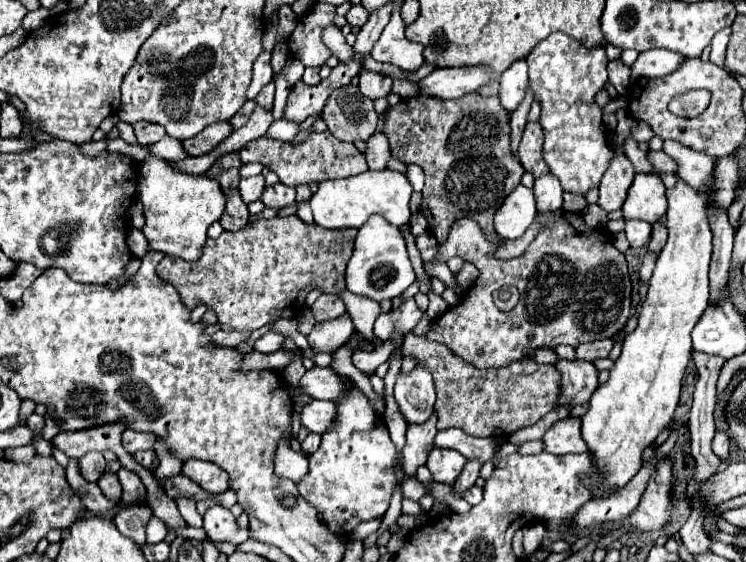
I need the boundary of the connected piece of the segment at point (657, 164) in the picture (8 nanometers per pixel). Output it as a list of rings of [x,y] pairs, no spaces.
[[[662,150],[660,152],[648,152],[648,160],[652,162],[652,166],[658,170],[658,172],[676,172],[678,170],[678,164],[674,164],[674,160],[664,154]]]

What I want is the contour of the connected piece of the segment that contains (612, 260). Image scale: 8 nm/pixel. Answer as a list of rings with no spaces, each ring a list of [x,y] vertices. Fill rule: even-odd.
[[[538,214],[536,220],[550,222],[550,226],[536,236],[536,240],[520,258],[508,262],[500,262],[492,256],[492,252],[496,252],[496,246],[486,240],[482,228],[474,220],[462,218],[452,226],[446,242],[440,244],[440,252],[434,260],[462,256],[480,270],[480,276],[472,284],[470,292],[466,292],[466,298],[460,302],[460,306],[452,310],[452,314],[438,316],[438,322],[432,324],[426,338],[446,344],[450,352],[454,352],[456,356],[480,370],[494,370],[510,362],[524,360],[532,356],[532,352],[538,348],[556,348],[560,344],[570,344],[576,348],[584,342],[612,338],[616,332],[624,328],[632,310],[632,282],[626,258],[612,246],[610,236],[606,232],[590,232],[584,224],[582,214]],[[502,286],[518,286],[520,290],[520,302],[510,312],[500,312],[492,302],[492,292]]]

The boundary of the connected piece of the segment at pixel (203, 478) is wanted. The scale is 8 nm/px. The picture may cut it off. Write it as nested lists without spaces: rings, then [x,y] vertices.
[[[190,458],[182,466],[182,474],[200,484],[200,488],[210,494],[222,494],[228,490],[228,474],[212,462]]]

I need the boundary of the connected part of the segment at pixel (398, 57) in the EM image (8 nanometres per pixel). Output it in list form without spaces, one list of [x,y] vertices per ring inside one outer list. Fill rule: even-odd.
[[[401,3],[396,5],[388,26],[384,28],[380,40],[376,42],[372,50],[372,58],[376,62],[394,64],[396,68],[402,68],[404,72],[414,72],[414,68],[420,68],[424,64],[424,48],[416,42],[410,42],[404,36],[404,22],[400,14]]]

